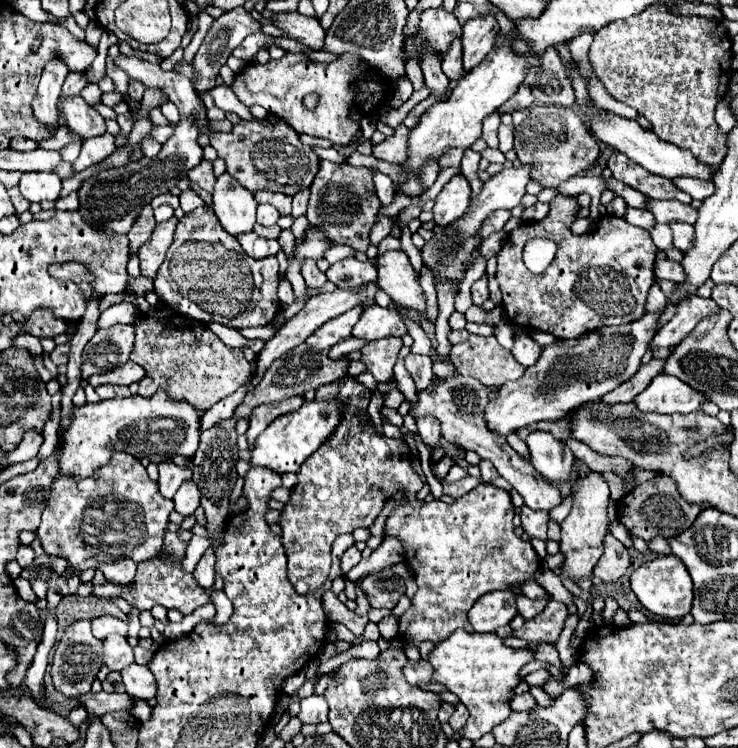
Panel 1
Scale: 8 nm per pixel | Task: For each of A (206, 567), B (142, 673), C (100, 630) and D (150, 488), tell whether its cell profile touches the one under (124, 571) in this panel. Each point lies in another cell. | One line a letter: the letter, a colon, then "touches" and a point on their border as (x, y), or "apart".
A: apart
B: apart
C: apart
D: touches (117, 559)

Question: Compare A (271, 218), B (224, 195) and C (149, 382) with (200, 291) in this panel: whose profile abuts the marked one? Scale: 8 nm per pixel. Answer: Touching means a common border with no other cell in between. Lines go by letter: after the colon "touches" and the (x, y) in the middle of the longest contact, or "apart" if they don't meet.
A: apart
B: touches (220, 224)
C: touches (184, 315)

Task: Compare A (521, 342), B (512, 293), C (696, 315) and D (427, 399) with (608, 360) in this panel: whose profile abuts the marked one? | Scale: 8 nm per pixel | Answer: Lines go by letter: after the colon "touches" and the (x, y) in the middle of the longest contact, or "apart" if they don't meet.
A: touches (537, 359)
B: touches (602, 327)
C: touches (652, 339)
D: touches (487, 425)

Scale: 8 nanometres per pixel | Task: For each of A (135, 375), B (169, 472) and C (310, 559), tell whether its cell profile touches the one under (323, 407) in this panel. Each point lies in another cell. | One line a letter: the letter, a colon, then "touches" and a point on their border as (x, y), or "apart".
A: apart
B: apart
C: touches (334, 432)

